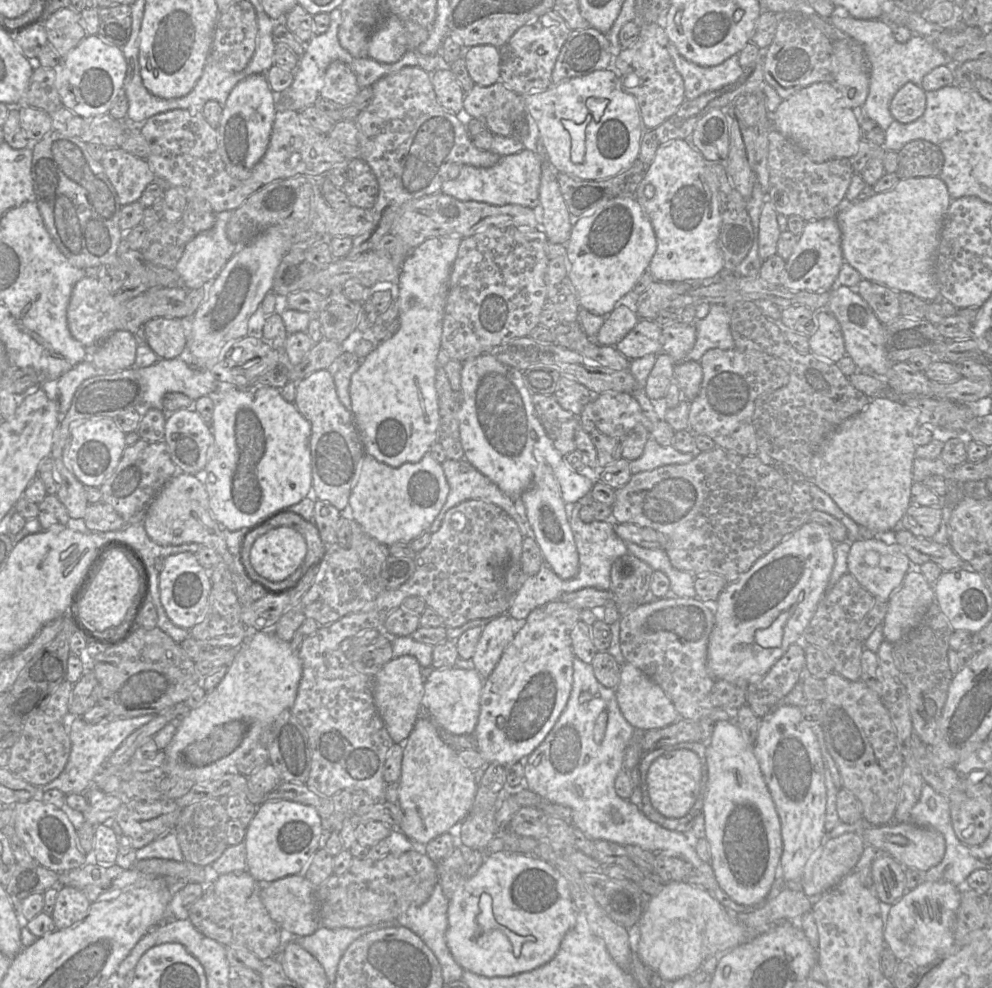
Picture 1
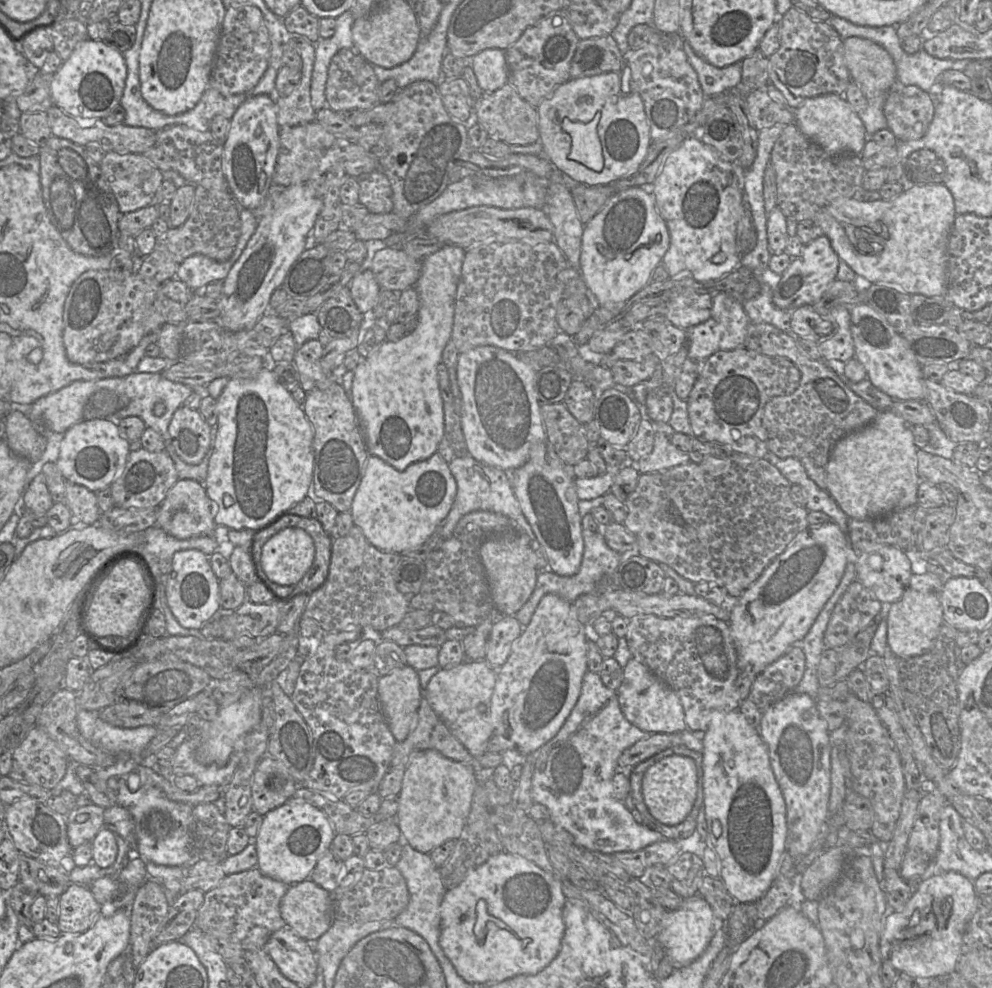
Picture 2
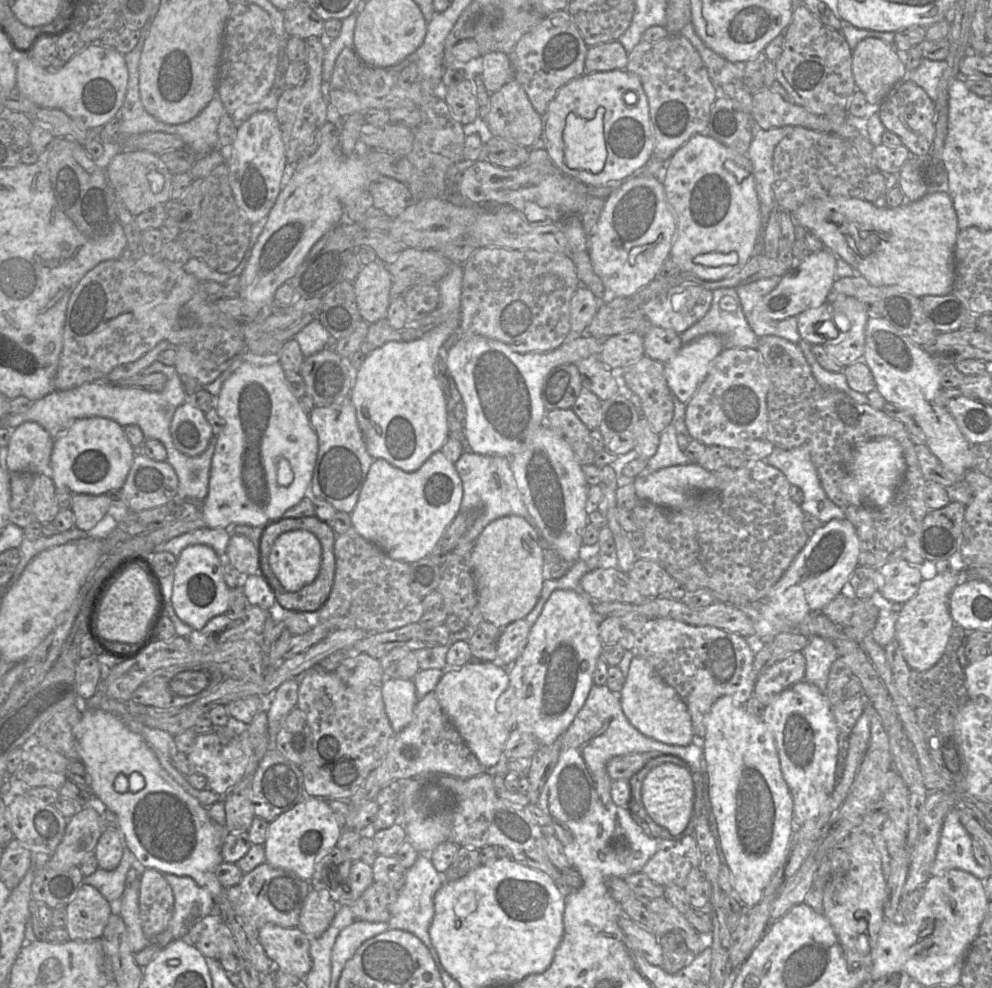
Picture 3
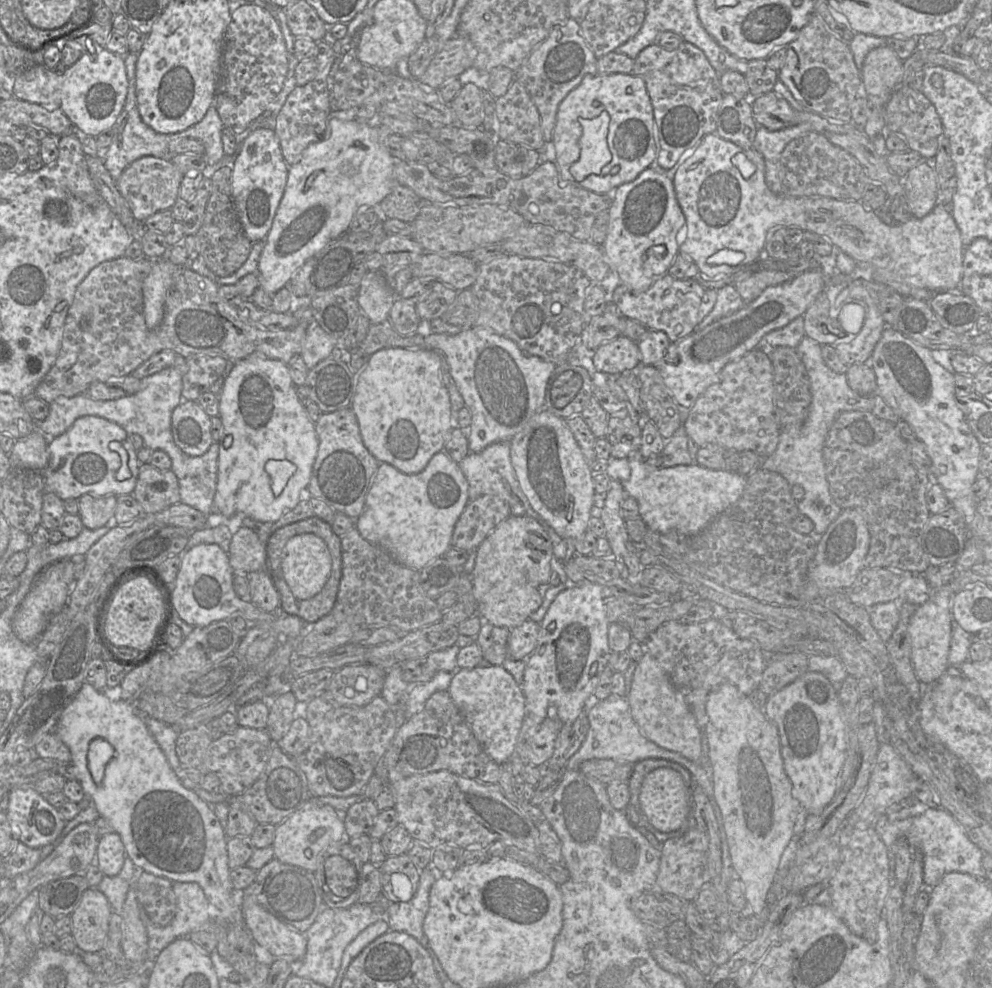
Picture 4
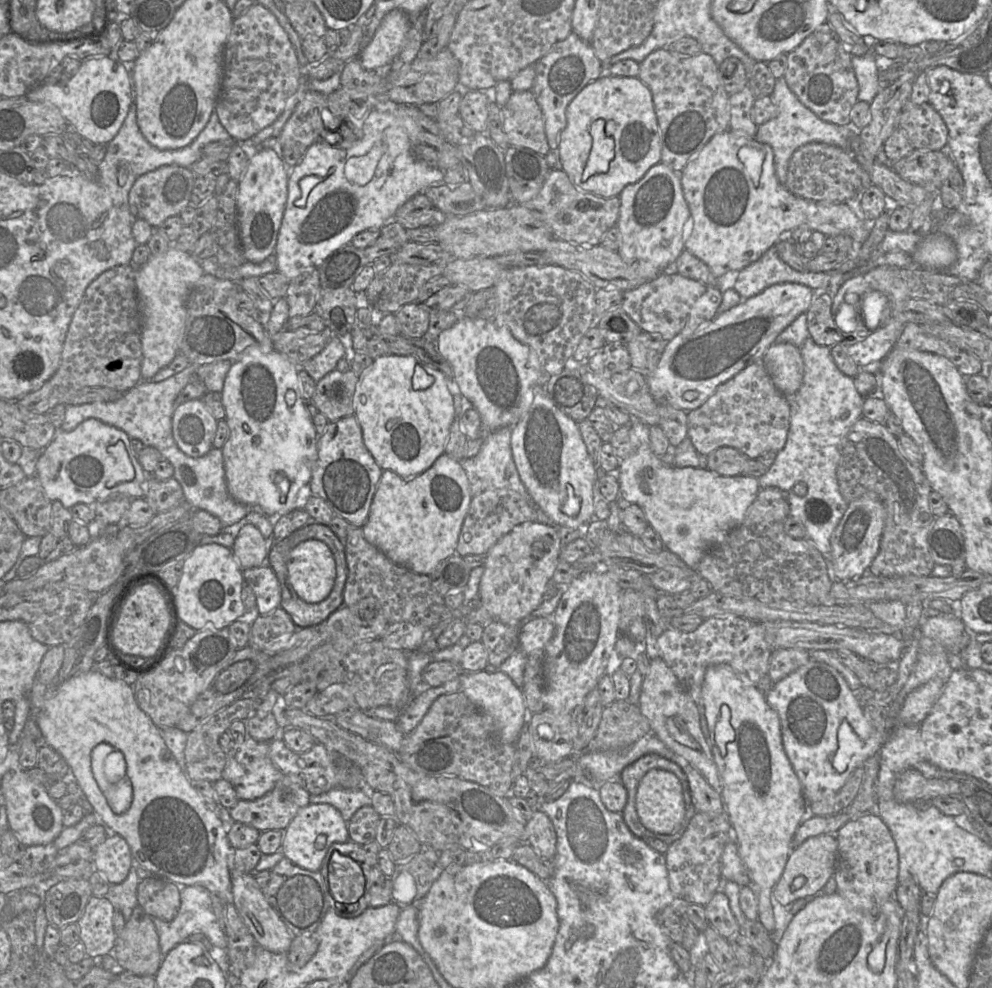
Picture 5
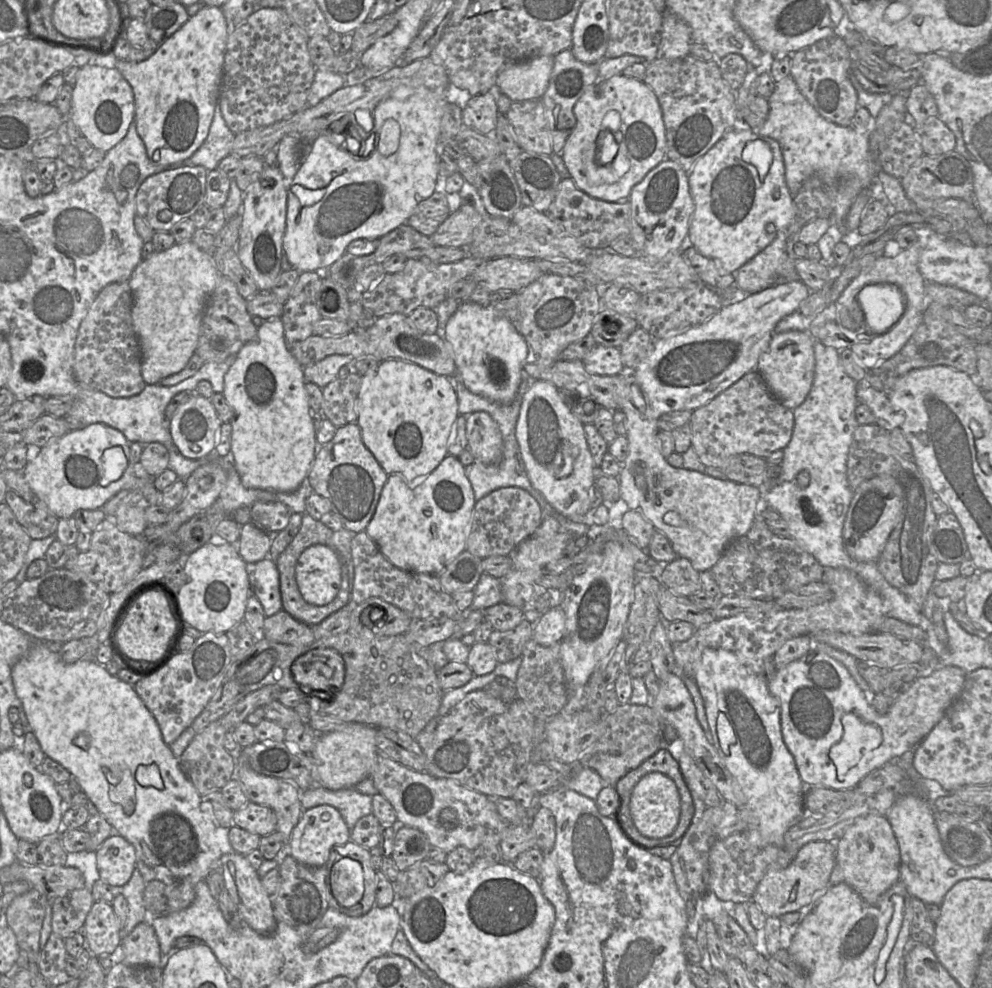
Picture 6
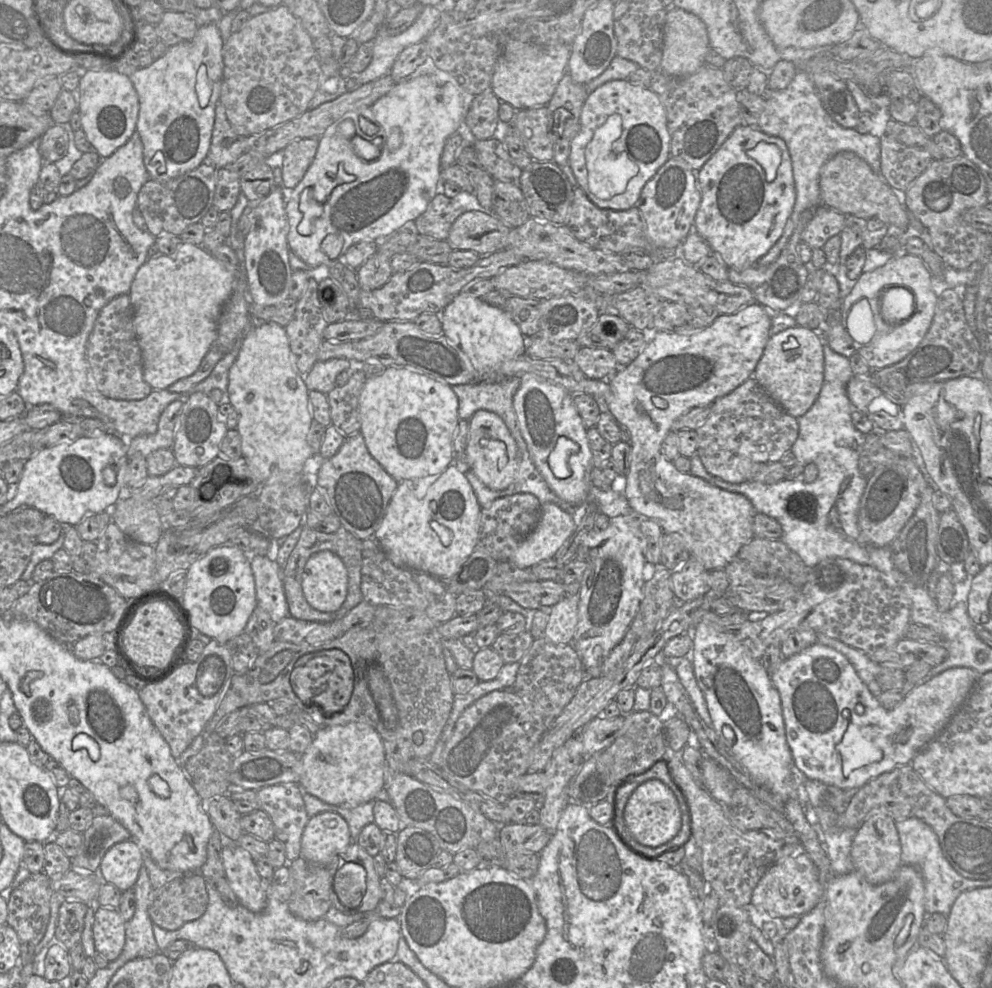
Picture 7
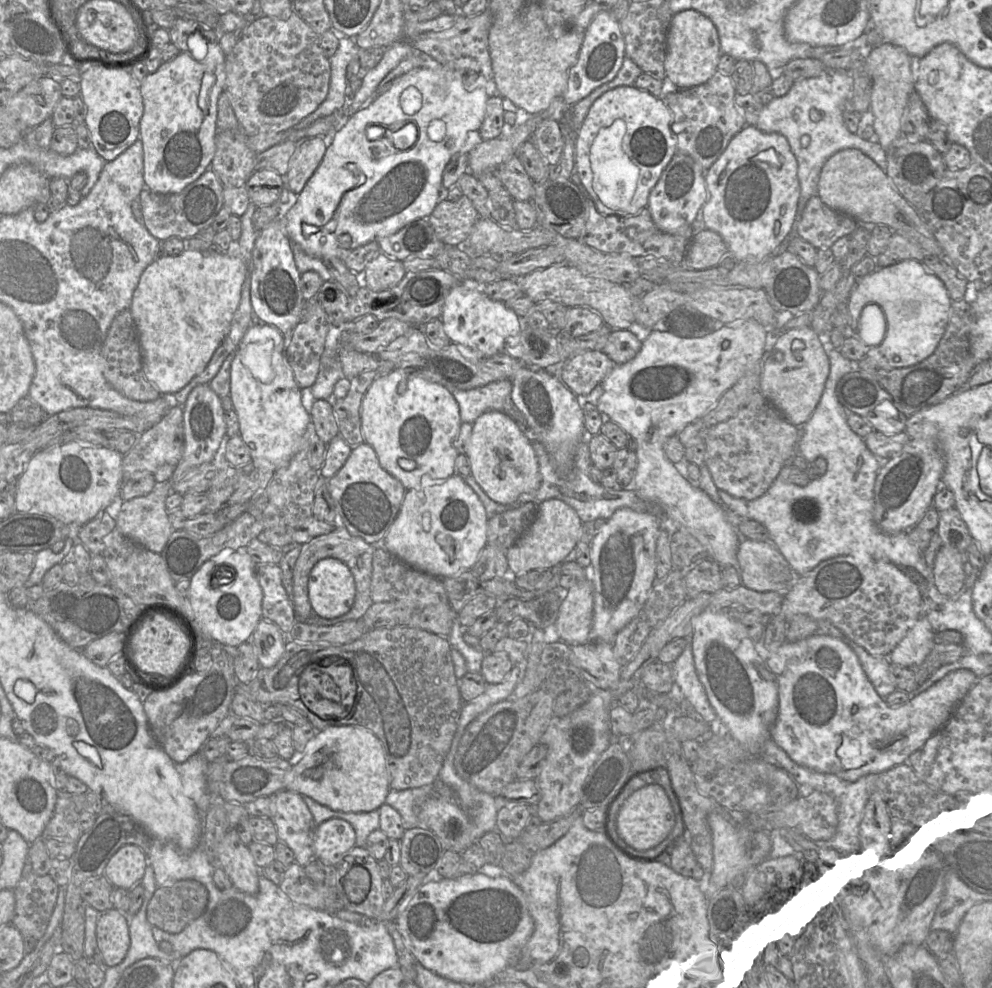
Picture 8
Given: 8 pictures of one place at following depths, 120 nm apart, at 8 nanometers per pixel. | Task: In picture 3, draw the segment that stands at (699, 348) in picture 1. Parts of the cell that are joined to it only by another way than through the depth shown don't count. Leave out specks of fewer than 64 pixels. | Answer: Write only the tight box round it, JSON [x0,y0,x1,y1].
[680,288,759,349]

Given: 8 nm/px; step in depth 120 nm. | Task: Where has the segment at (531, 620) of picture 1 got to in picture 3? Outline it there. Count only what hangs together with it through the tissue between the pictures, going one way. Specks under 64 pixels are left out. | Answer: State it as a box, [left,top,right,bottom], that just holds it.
[496,590,603,747]

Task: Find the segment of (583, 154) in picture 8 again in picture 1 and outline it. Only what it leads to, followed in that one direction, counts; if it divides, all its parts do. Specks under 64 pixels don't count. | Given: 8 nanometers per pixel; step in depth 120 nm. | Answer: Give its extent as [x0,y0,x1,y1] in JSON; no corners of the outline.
[522,67,645,180]

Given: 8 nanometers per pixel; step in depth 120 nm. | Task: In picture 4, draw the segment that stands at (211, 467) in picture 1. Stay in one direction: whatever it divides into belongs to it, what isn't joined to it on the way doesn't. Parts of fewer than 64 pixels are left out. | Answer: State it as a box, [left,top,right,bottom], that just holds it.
[208,355,318,524]

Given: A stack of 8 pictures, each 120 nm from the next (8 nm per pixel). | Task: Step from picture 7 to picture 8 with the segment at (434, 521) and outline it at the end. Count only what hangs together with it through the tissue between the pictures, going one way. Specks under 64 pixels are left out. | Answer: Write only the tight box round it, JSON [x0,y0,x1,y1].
[382,473,488,579]

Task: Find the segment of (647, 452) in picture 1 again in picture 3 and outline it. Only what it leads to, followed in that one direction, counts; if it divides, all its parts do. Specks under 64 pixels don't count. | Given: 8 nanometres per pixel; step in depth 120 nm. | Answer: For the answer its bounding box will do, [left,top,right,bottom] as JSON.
[647,423,691,472]

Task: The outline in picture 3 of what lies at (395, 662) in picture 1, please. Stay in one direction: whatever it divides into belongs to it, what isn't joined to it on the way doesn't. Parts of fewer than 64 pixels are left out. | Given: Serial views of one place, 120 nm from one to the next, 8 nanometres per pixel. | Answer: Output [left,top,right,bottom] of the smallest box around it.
[381,678,418,734]

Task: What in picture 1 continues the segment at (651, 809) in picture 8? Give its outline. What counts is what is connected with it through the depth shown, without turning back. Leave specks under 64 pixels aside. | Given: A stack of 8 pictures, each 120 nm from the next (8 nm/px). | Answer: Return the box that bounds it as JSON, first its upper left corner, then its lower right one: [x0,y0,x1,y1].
[647,749,701,818]

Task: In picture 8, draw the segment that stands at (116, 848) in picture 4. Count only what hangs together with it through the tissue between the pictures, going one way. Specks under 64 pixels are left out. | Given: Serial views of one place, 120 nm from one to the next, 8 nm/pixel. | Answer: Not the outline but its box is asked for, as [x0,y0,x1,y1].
[103,845,147,890]

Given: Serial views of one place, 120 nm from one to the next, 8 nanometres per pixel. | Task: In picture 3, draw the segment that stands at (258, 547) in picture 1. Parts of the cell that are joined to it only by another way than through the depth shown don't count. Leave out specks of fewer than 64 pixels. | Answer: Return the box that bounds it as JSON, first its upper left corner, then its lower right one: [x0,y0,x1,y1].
[267,531,322,593]

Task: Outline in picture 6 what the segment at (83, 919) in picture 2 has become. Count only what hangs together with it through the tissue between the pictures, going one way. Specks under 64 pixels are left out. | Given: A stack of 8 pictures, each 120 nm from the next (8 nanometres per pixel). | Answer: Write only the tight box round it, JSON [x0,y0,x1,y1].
[83,901,122,957]

